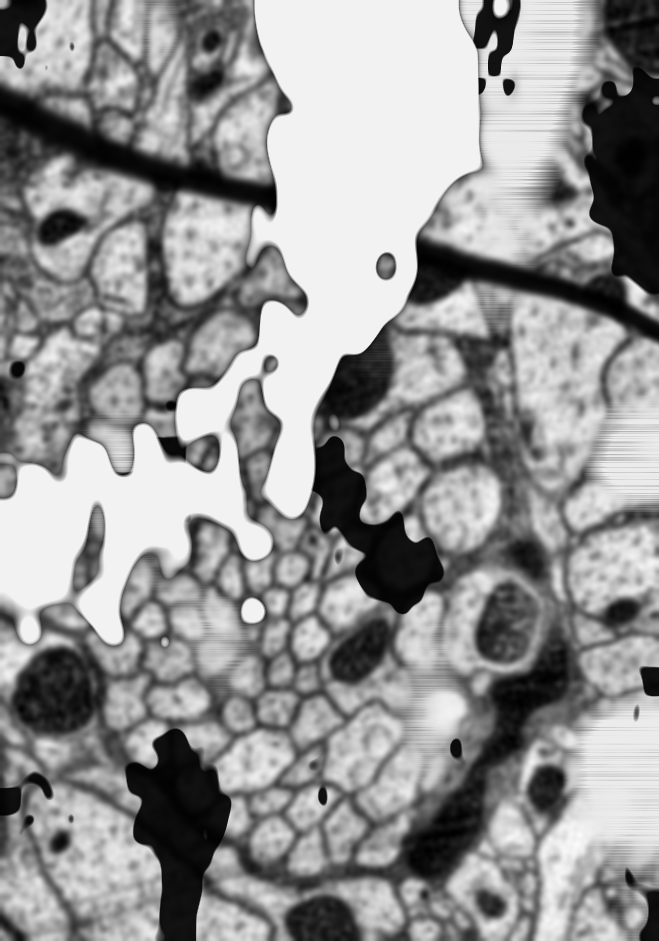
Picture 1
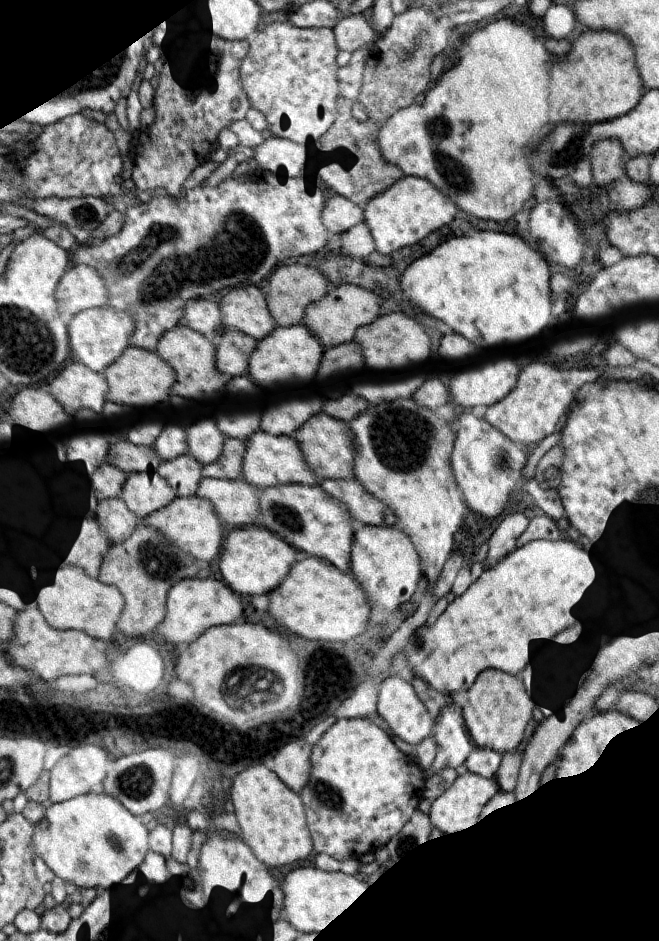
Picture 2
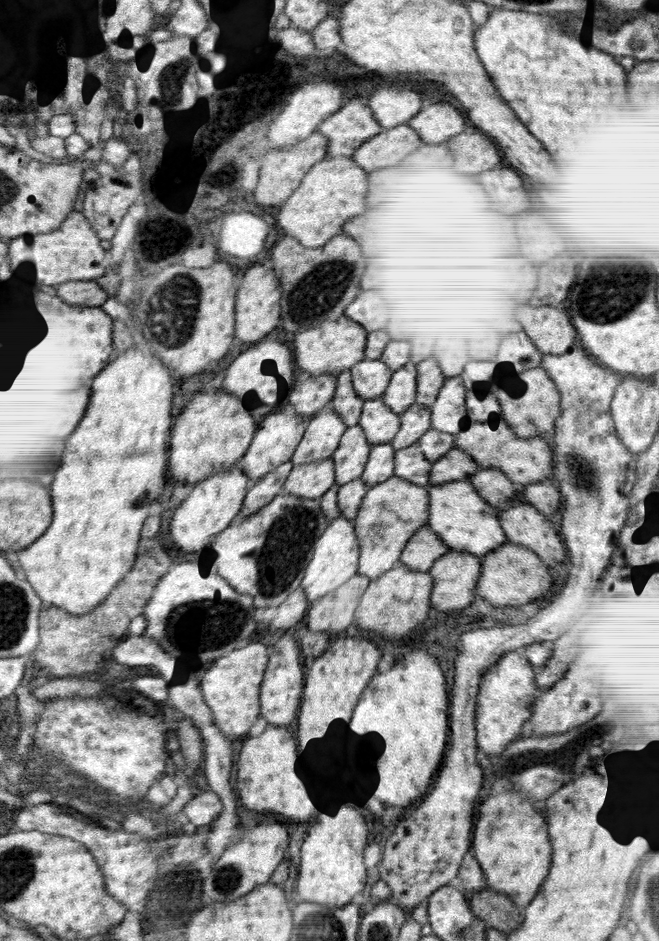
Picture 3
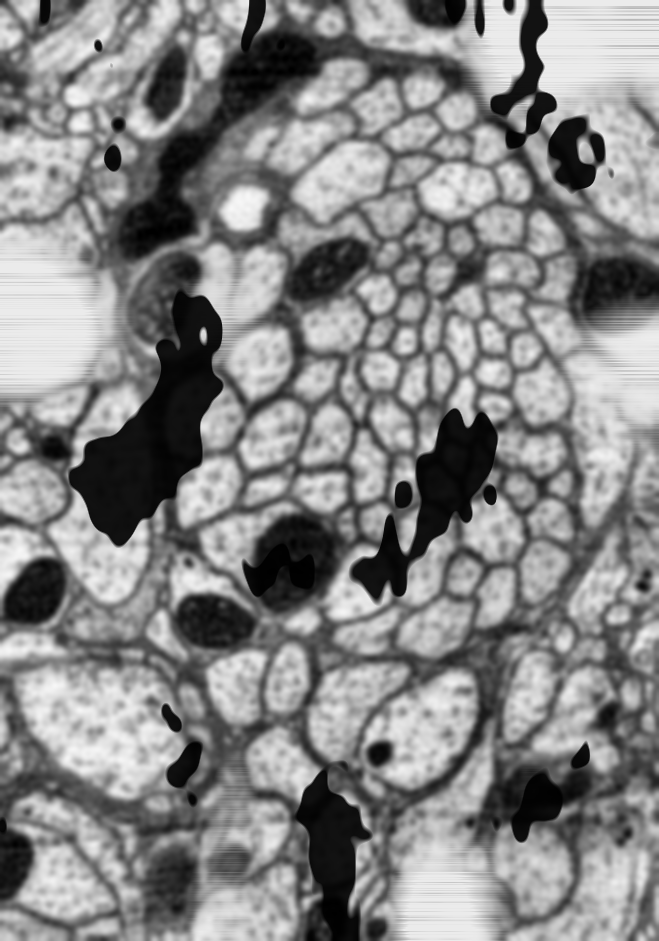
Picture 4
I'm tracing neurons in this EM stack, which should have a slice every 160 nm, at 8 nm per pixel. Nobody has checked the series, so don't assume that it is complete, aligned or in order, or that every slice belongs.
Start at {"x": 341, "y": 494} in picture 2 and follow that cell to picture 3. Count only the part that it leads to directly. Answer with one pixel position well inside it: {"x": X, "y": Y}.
{"x": 259, "y": 496}

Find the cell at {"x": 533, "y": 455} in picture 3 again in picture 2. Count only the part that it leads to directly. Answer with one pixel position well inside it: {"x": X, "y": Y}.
{"x": 189, "y": 353}

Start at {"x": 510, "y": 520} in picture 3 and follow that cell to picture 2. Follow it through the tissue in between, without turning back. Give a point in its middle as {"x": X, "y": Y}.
{"x": 246, "y": 310}

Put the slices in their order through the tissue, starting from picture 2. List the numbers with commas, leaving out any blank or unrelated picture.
2, 1, 4, 3

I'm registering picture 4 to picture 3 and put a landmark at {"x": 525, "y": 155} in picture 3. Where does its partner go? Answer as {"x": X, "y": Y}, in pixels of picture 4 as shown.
{"x": 528, "y": 153}

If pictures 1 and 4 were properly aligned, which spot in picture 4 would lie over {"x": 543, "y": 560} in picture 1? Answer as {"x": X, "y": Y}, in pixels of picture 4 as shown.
{"x": 120, "y": 358}

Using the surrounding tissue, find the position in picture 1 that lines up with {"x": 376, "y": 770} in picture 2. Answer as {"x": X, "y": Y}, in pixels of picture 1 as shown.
{"x": 626, "y": 554}

